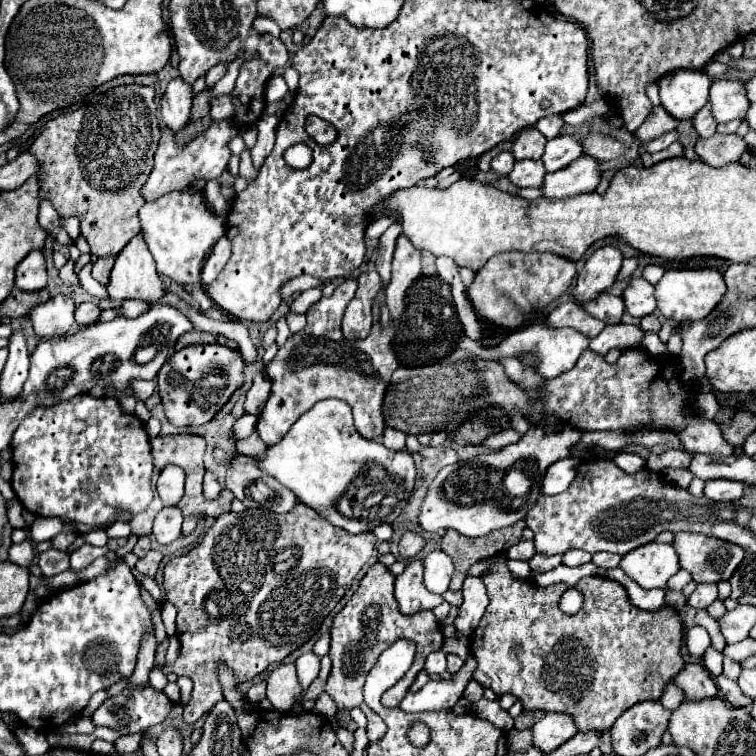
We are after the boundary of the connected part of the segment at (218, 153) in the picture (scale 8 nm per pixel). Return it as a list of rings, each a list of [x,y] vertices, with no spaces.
[[[222,119],[222,121],[212,121],[208,129],[204,129],[198,137],[188,141],[186,145],[176,143],[176,133],[170,127],[160,129],[160,143],[154,155],[154,169],[148,177],[148,181],[142,185],[140,195],[146,201],[158,199],[160,195],[166,195],[170,191],[184,191],[190,189],[194,181],[204,179],[212,181],[218,179],[230,161],[230,147],[228,143],[238,135],[238,127],[232,123],[232,119]]]

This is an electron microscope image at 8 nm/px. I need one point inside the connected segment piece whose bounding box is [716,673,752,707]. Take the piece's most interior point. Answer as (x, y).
(729, 689)

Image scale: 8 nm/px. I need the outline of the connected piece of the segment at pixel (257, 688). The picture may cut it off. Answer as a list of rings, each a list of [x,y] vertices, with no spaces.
[[[262,679],[262,681],[258,681],[258,683],[254,683],[252,687],[250,687],[250,691],[246,693],[246,699],[250,701],[250,703],[258,703],[258,701],[262,701],[266,697],[266,681]]]

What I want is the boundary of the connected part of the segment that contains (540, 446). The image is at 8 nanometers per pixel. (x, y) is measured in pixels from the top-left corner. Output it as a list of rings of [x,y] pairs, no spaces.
[[[530,427],[518,443],[444,467],[430,485],[418,523],[432,533],[456,527],[466,537],[480,537],[524,519],[540,497],[540,475],[552,463],[566,459],[570,455],[568,447],[580,435],[574,427],[566,427],[562,435],[546,435],[542,427]]]

